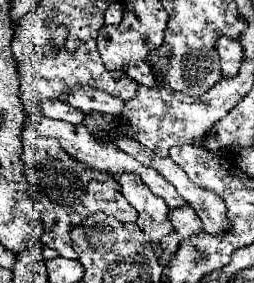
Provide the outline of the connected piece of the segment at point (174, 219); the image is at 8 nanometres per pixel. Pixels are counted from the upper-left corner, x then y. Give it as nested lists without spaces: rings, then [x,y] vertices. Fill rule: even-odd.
[[[184,204],[182,208],[172,208],[168,212],[168,218],[182,238],[198,234],[202,230],[202,220],[198,220],[198,214],[188,204]]]

